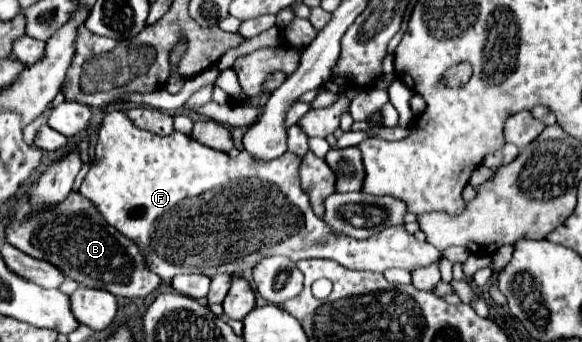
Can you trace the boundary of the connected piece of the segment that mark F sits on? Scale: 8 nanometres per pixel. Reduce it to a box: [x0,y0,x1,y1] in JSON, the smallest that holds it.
[80,112,444,280]

